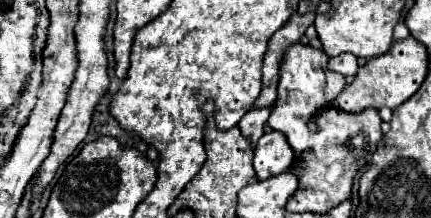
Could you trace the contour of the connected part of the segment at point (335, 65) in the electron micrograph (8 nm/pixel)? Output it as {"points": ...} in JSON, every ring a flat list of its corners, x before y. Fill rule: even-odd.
{"points":[[340,54,340,56,330,58,328,66,330,66,330,70,340,72,342,76,354,76,358,70,358,60,352,54]]}

